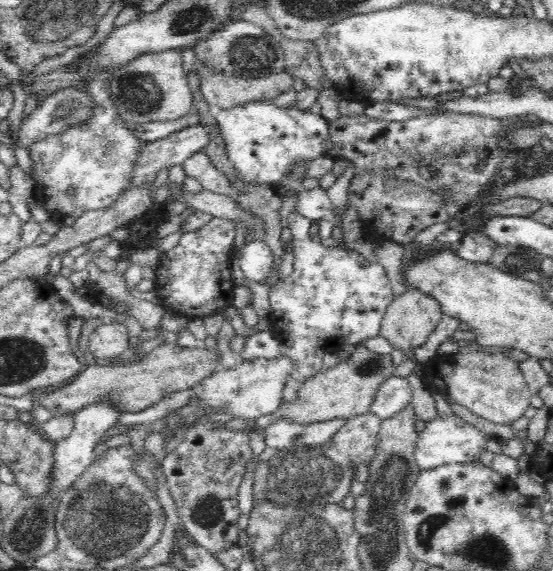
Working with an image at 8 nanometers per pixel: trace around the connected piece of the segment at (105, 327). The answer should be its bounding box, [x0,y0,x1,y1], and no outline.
[88,321,129,362]

